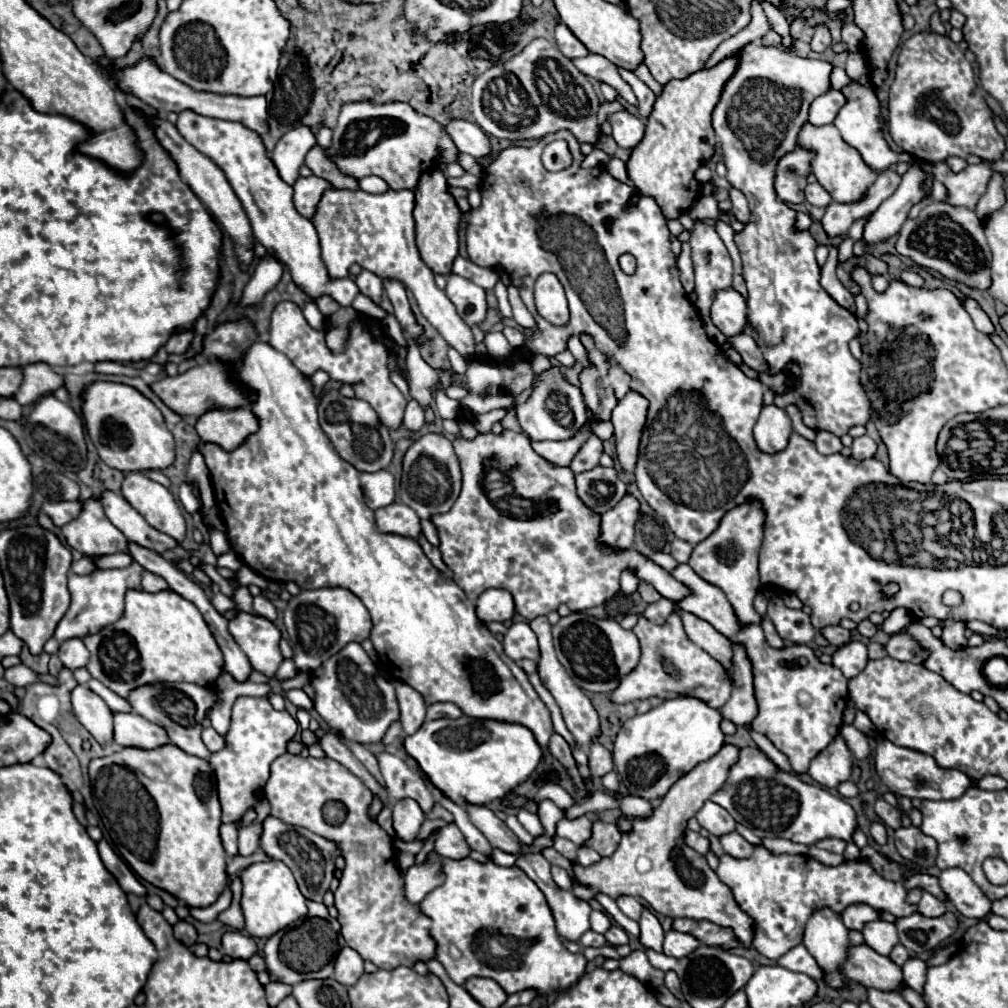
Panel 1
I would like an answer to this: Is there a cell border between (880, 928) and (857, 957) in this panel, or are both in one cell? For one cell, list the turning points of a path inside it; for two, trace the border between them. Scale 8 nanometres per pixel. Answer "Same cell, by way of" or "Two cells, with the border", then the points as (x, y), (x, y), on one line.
Two cells, with the border (865, 943), (868, 946), (870, 946), (872, 950), (876, 950), (878, 954), (882, 954), (882, 956), (889, 956)

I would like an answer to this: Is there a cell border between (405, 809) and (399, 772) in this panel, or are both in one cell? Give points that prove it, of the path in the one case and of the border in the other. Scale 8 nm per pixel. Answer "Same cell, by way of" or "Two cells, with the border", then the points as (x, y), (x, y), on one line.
Two cells, with the border (394, 801), (403, 800), (404, 798), (416, 800), (422, 812), (428, 816)

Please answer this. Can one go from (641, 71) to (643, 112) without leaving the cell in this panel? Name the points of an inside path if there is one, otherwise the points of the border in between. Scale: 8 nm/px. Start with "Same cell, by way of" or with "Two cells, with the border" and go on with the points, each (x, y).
Two cells, with the border (634, 73), (640, 80), (642, 80), (644, 84), (646, 84), (648, 88), (650, 88), (652, 92), (654, 92), (654, 94), (657, 97)

